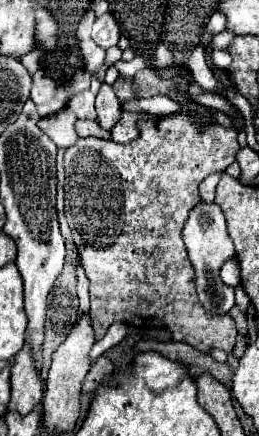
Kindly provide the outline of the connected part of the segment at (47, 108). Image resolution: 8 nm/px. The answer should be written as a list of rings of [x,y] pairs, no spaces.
[[[39,70],[33,74],[31,100],[35,102],[39,116],[49,116],[59,112],[67,104],[67,94],[61,86],[57,86],[57,82],[51,76]]]

